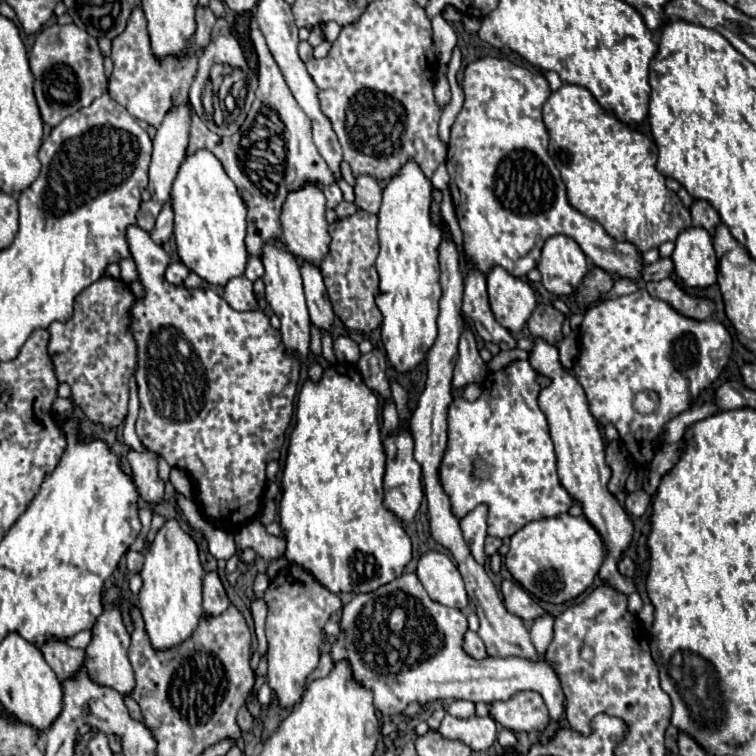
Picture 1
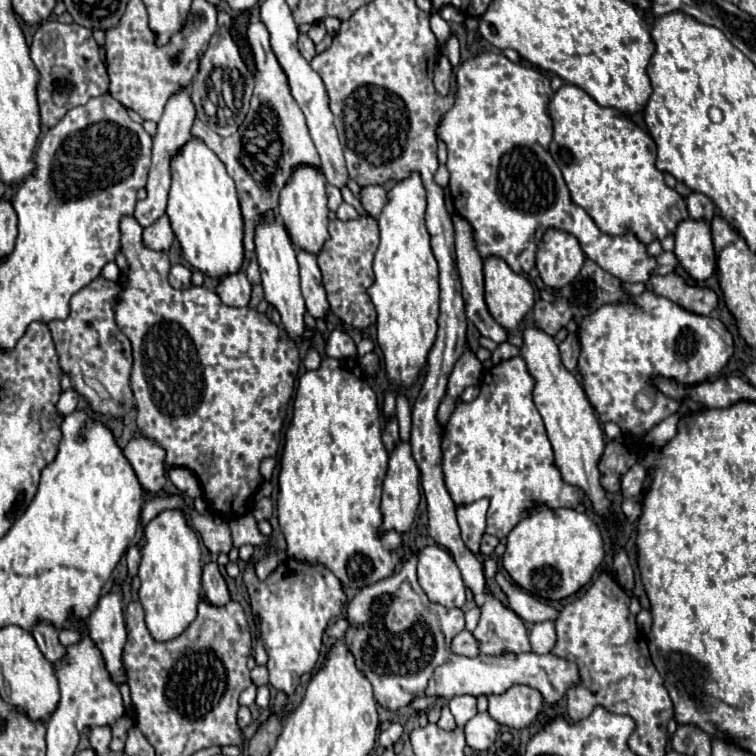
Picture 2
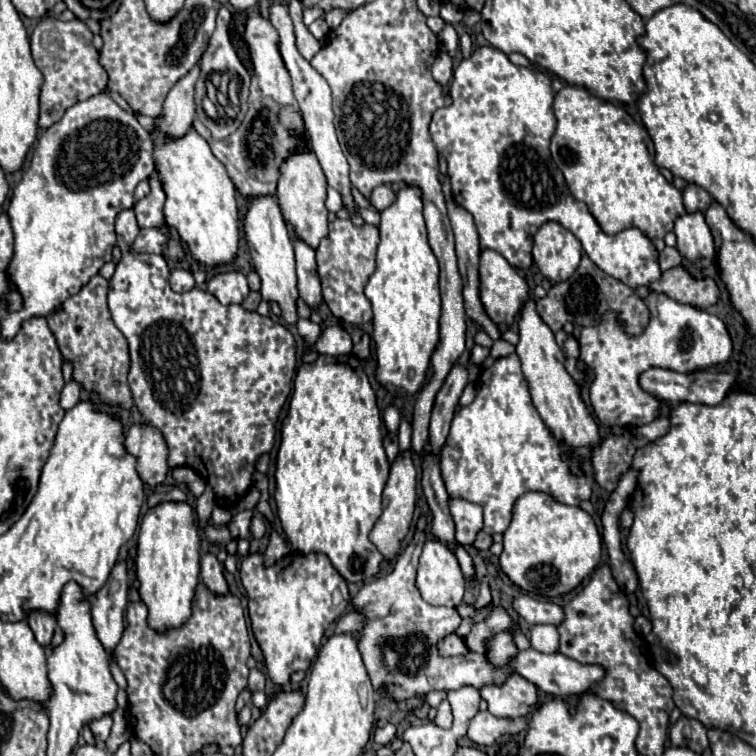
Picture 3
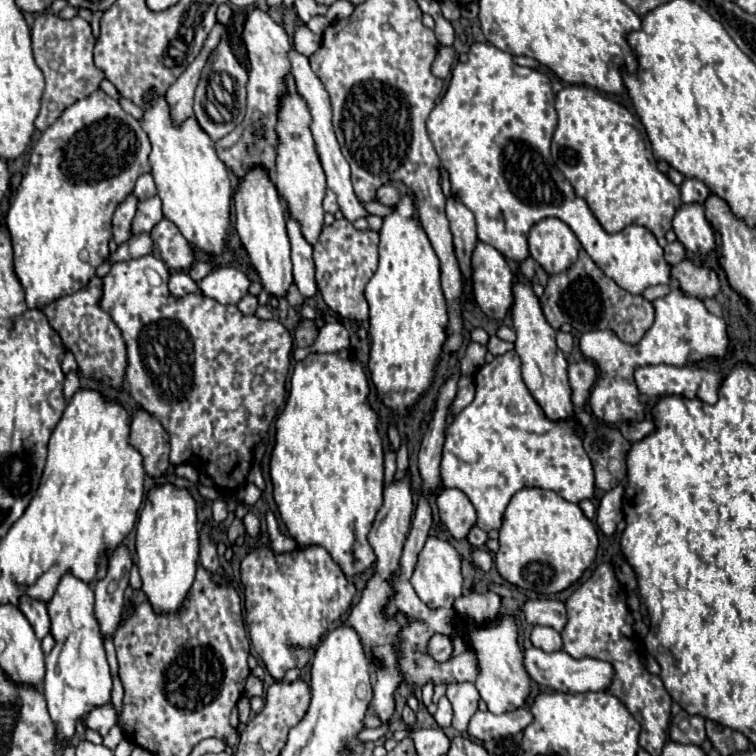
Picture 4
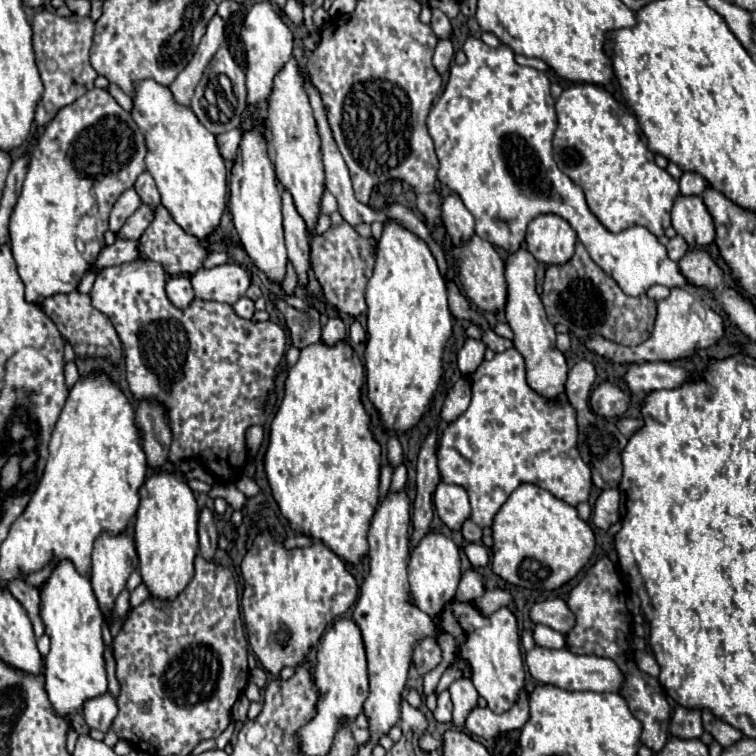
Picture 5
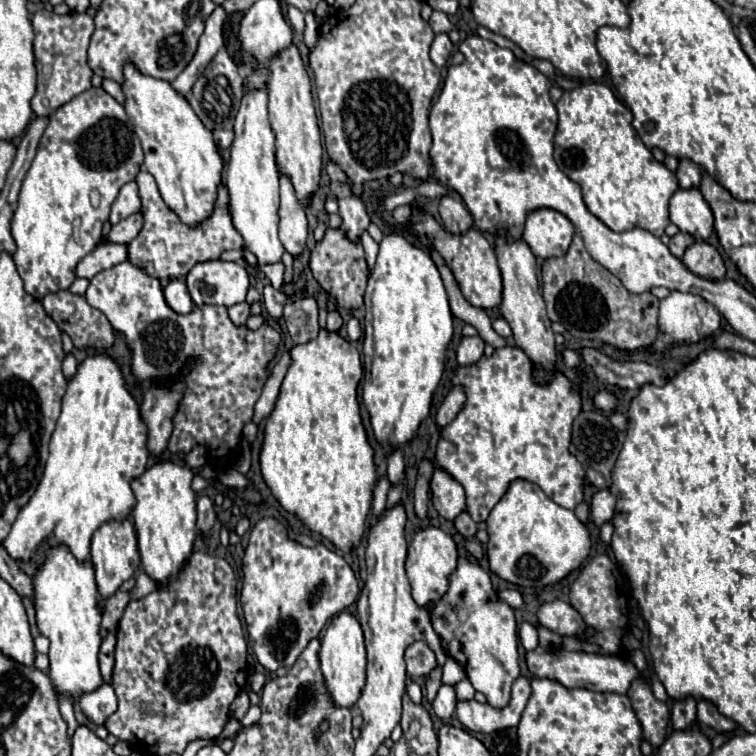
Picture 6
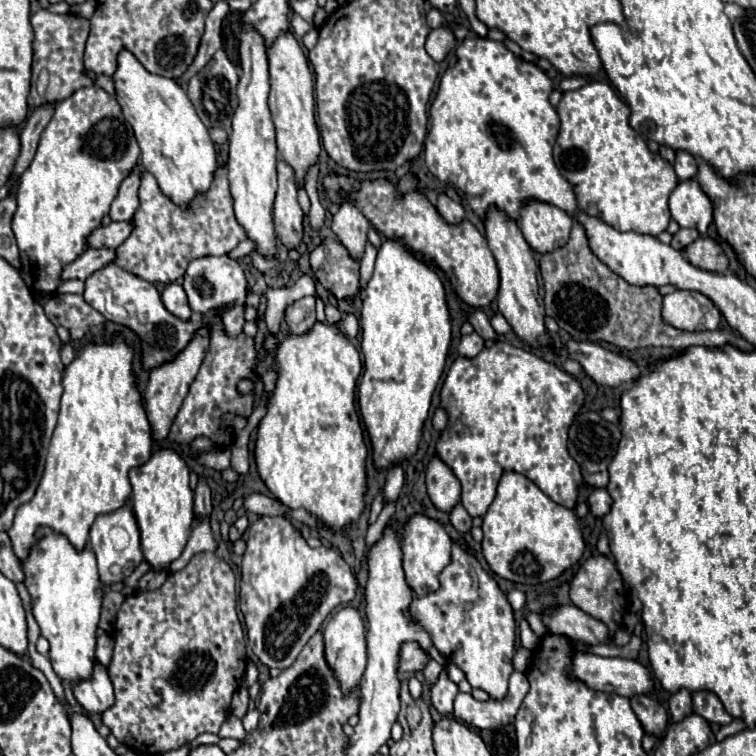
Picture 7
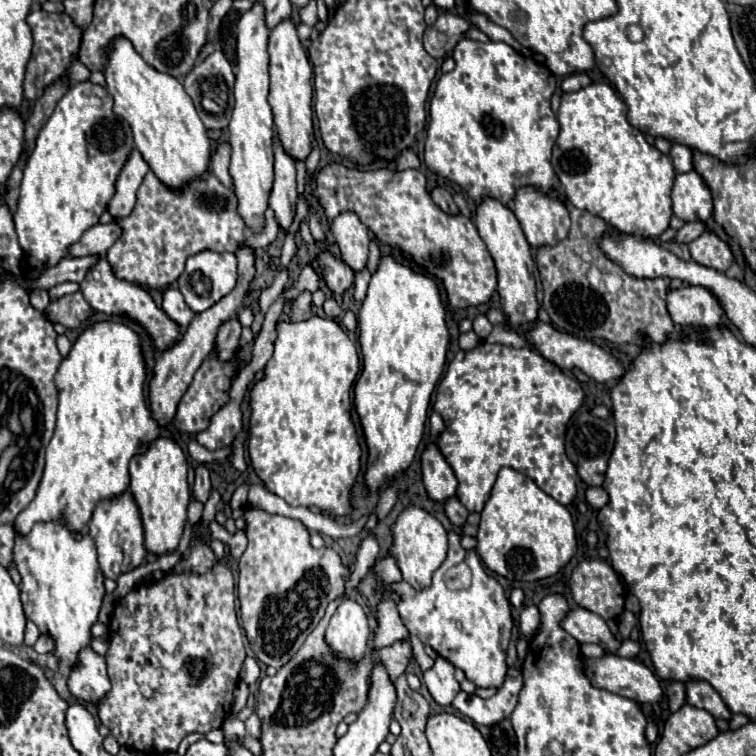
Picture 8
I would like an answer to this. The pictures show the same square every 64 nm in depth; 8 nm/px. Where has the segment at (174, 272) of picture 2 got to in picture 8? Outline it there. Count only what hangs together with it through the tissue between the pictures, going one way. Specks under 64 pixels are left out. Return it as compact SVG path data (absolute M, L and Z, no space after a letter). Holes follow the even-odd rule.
M170 286L170 288L164 290L162 308L164 308L164 312L166 312L172 320L176 320L182 328L186 328L186 326L192 322L192 318L194 318L194 312L188 308L188 304L184 302L182 292L180 292L176 286Z

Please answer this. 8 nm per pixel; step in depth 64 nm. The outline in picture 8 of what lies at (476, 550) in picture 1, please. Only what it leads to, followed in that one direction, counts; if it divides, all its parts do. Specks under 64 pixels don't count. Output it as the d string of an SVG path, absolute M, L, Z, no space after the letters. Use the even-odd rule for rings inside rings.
M430 444L422 454L422 480L428 496L434 502L444 504L446 500L456 496L458 480L450 468L450 464L440 456L436 444Z

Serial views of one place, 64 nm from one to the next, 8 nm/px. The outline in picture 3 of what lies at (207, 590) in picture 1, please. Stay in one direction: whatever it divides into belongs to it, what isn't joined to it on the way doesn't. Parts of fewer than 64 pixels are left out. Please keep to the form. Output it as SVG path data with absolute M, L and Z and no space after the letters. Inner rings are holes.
M206 554L206 556L202 556L200 566L202 566L202 574L200 576L202 576L204 586L216 596L226 596L228 594L228 584L224 580L222 564L218 562L218 558L214 554Z

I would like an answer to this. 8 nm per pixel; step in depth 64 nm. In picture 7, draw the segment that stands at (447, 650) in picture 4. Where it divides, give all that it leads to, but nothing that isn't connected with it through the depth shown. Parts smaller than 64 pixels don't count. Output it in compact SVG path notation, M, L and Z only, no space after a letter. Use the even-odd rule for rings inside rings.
M406 642L404 648L400 648L400 674L404 672L422 672L428 664L430 656L418 642Z

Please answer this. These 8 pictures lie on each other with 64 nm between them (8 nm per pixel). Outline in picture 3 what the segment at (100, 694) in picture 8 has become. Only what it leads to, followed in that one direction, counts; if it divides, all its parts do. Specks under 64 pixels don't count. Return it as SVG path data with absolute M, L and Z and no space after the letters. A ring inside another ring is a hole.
M104 716L104 720L94 720L94 722L90 724L90 730L92 730L98 746L104 746L104 742L108 740L108 736L110 736L110 726L112 726L112 716Z

